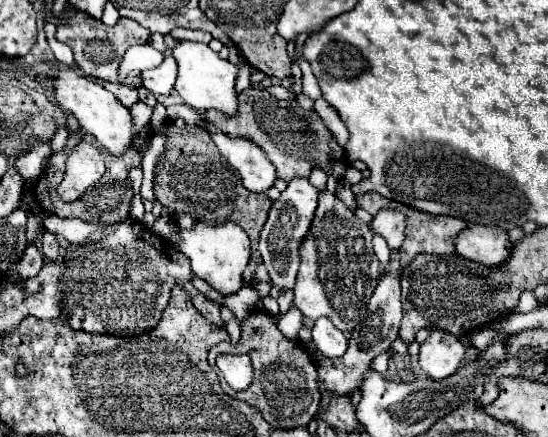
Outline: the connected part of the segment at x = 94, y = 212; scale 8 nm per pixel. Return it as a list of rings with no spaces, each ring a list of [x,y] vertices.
[[[130,147],[124,153],[124,157],[108,157],[106,159],[106,173],[102,175],[100,183],[94,185],[94,187],[90,187],[90,191],[86,191],[80,199],[76,199],[72,203],[64,203],[62,199],[50,197],[50,191],[38,191],[36,189],[36,195],[40,199],[40,207],[46,213],[54,213],[56,217],[62,217],[62,219],[76,217],[76,219],[82,219],[86,223],[102,223],[102,225],[122,223],[130,215],[130,203],[132,203],[132,197],[134,197],[132,185],[128,181],[128,171],[130,171],[132,165],[140,167],[142,165],[142,157],[140,157],[140,153],[136,149]]]

